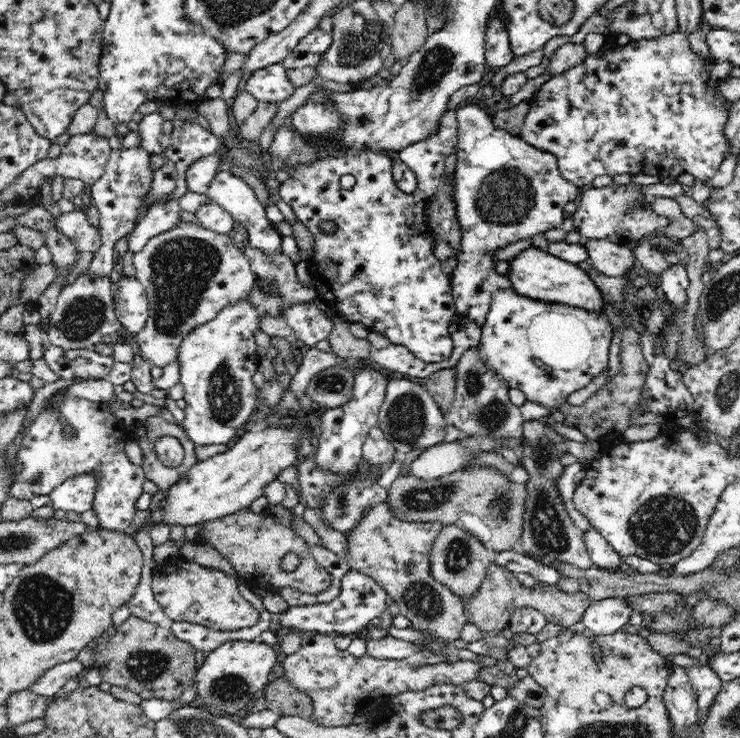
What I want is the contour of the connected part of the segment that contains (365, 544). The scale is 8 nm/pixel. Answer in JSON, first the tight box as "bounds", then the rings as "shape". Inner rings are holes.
{"bounds":[344,501,468,651],"shape":[[[389,501],[371,508],[347,536],[347,553],[344,555],[349,571],[366,574],[372,578],[400,608],[414,630],[428,632],[430,640],[422,647],[428,651],[448,647],[460,639],[460,631],[468,622],[462,598],[454,595],[445,585],[436,581],[430,568],[430,551],[443,523],[398,520],[393,515]],[[412,562],[411,570],[406,570]]]}

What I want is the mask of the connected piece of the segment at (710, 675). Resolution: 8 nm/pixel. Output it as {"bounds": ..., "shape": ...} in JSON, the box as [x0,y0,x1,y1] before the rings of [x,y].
{"bounds":[686,665,723,721],"shape":[[[708,665],[688,667],[686,673],[697,694],[698,718],[702,721],[710,711],[710,706],[714,704],[714,698],[720,692],[723,682]]]}

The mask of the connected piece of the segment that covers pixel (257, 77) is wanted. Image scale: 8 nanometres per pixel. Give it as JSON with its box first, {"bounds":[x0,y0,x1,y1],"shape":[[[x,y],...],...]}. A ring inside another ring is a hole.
{"bounds":[245,63,295,105],"shape":[[[282,63],[270,64],[255,70],[246,82],[245,90],[258,101],[278,105],[295,91],[287,71]]]}

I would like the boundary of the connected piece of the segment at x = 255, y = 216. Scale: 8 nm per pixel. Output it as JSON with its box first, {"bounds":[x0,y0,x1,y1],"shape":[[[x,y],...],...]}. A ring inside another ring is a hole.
{"bounds":[206,171,282,254],"shape":[[[219,171],[208,188],[206,194],[212,201],[218,203],[226,212],[232,215],[235,221],[240,222],[248,231],[248,241],[256,249],[264,254],[274,254],[282,251],[282,235],[278,232],[276,225],[266,219],[265,208],[254,195],[254,191],[240,178],[230,172]]]}

